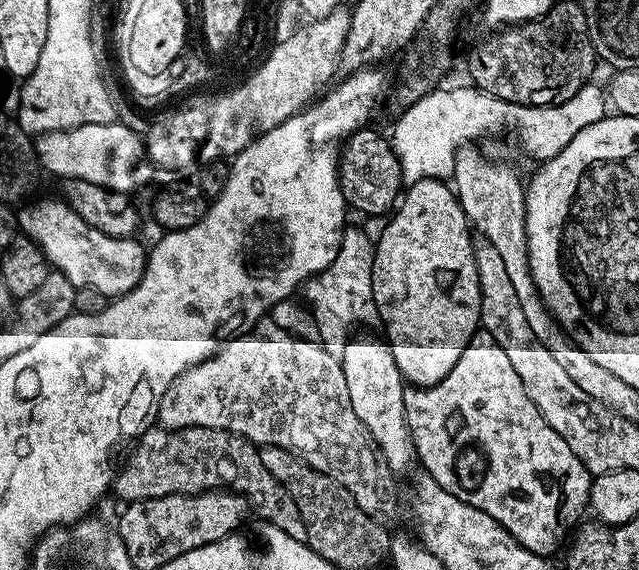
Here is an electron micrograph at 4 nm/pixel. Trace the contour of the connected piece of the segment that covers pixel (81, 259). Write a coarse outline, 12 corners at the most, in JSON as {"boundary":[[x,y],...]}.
{"boundary":[[64,199],[20,214],[21,232],[76,289],[132,291],[148,253]]}

